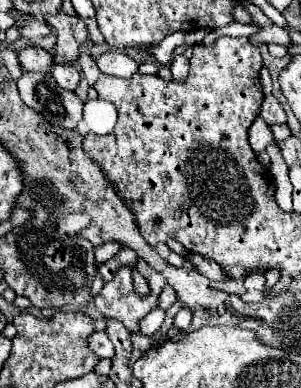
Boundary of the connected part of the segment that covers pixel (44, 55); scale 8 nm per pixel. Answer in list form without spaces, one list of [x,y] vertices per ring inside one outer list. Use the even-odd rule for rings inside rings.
[[[28,46],[28,48],[20,50],[18,60],[20,60],[20,66],[24,72],[48,72],[50,66],[54,64],[52,56],[38,46]]]

